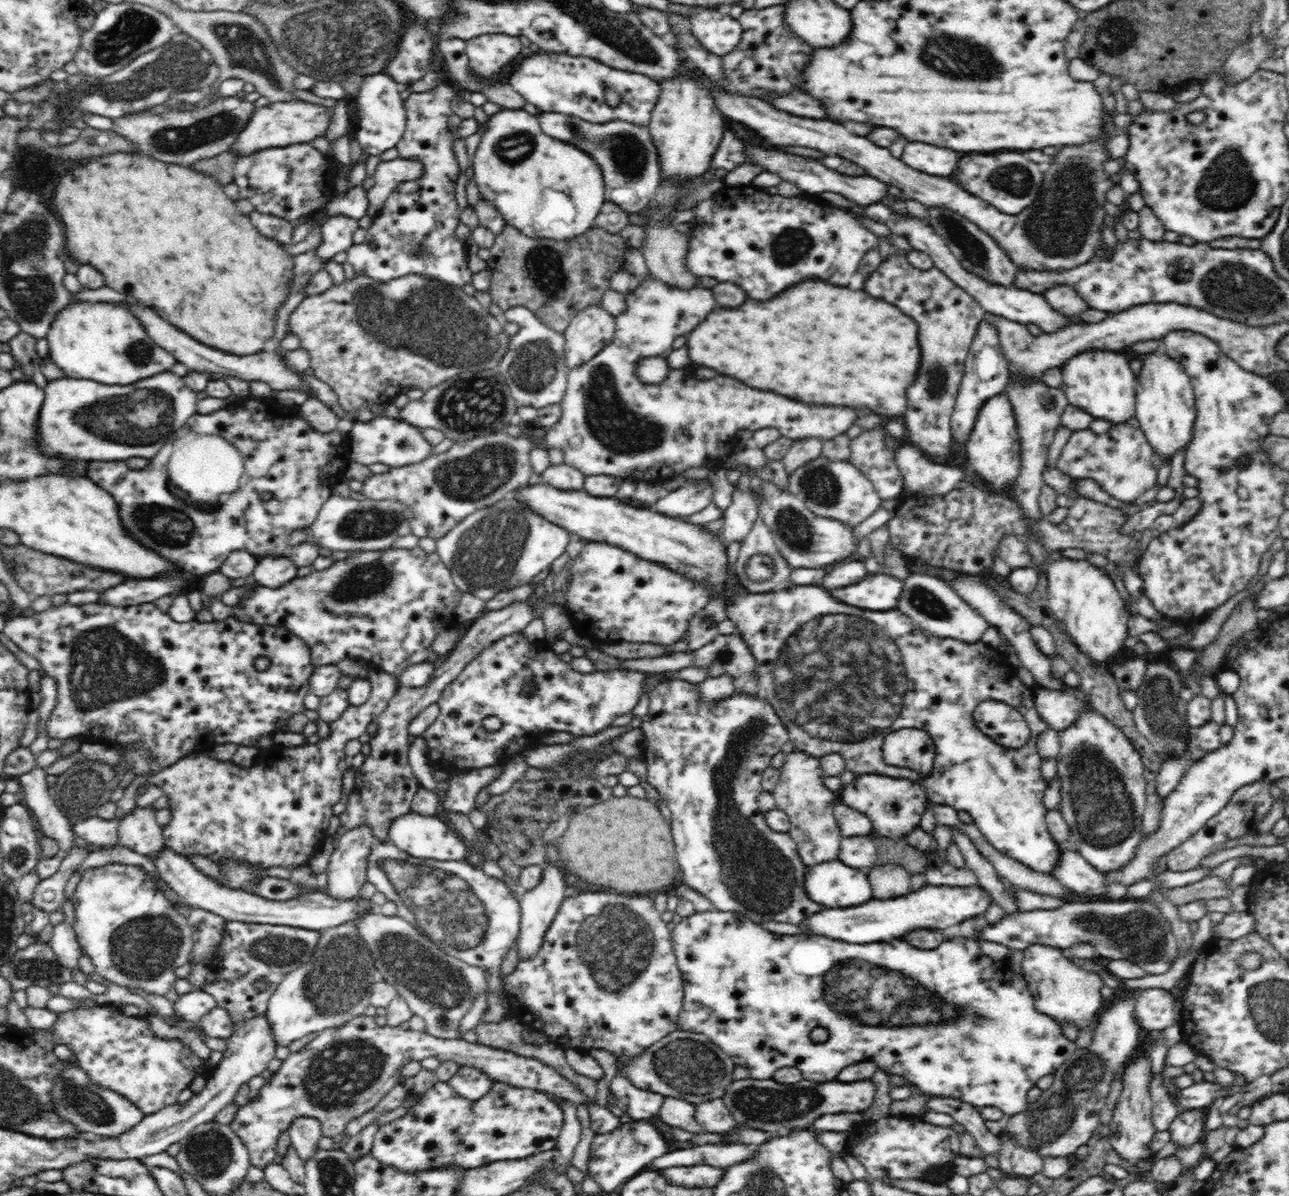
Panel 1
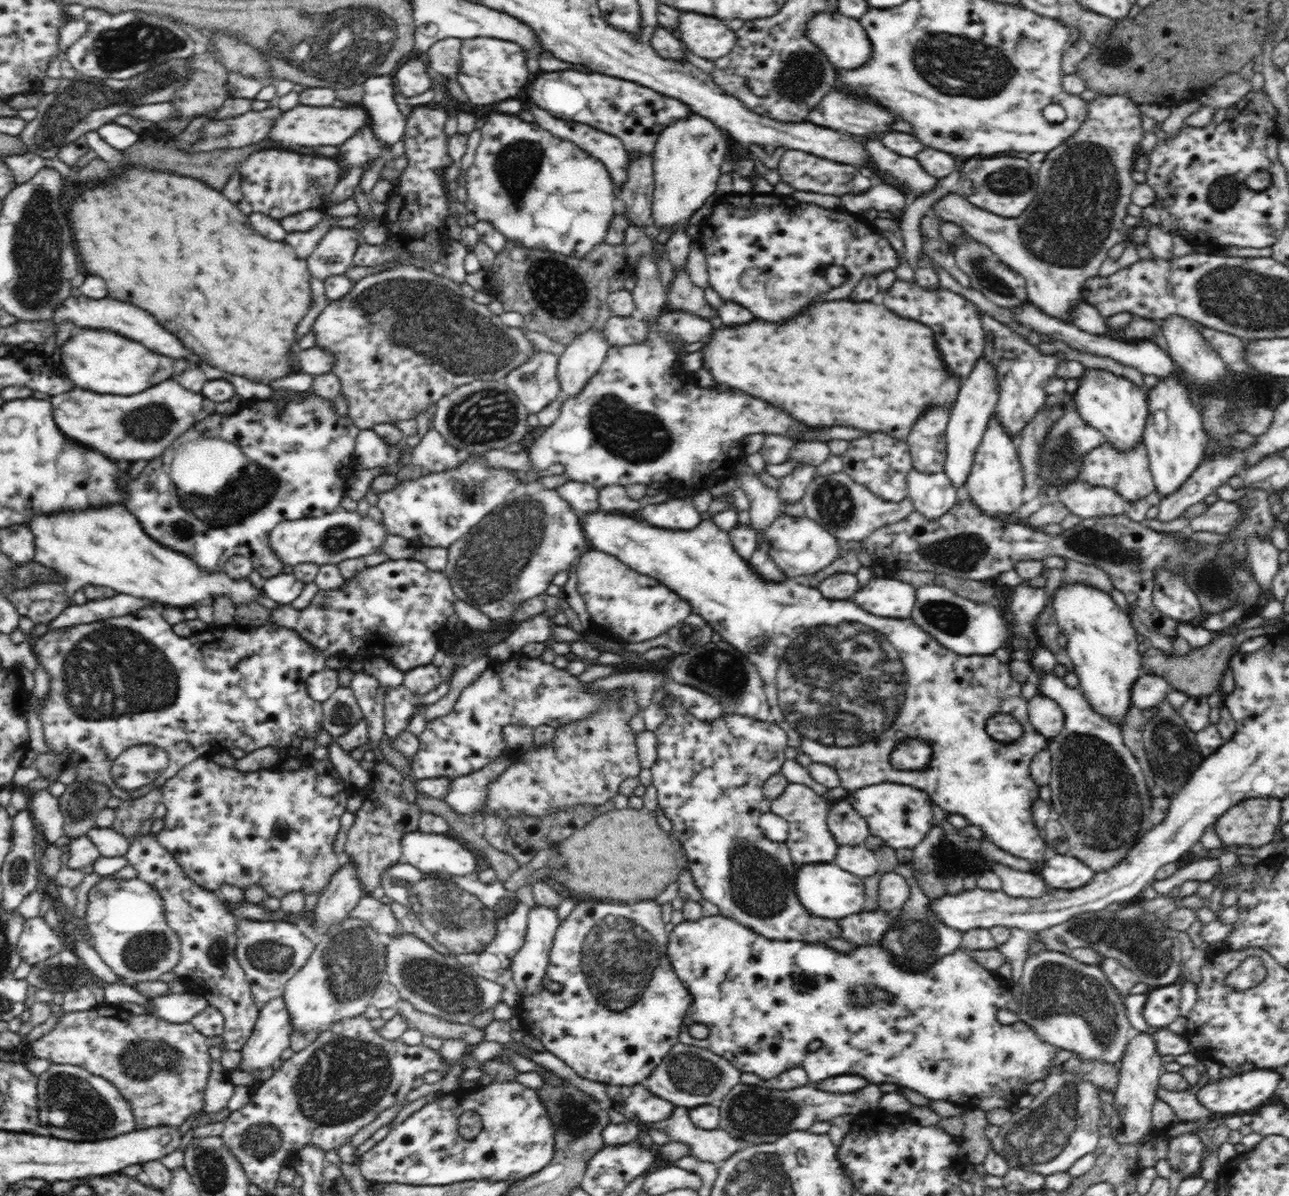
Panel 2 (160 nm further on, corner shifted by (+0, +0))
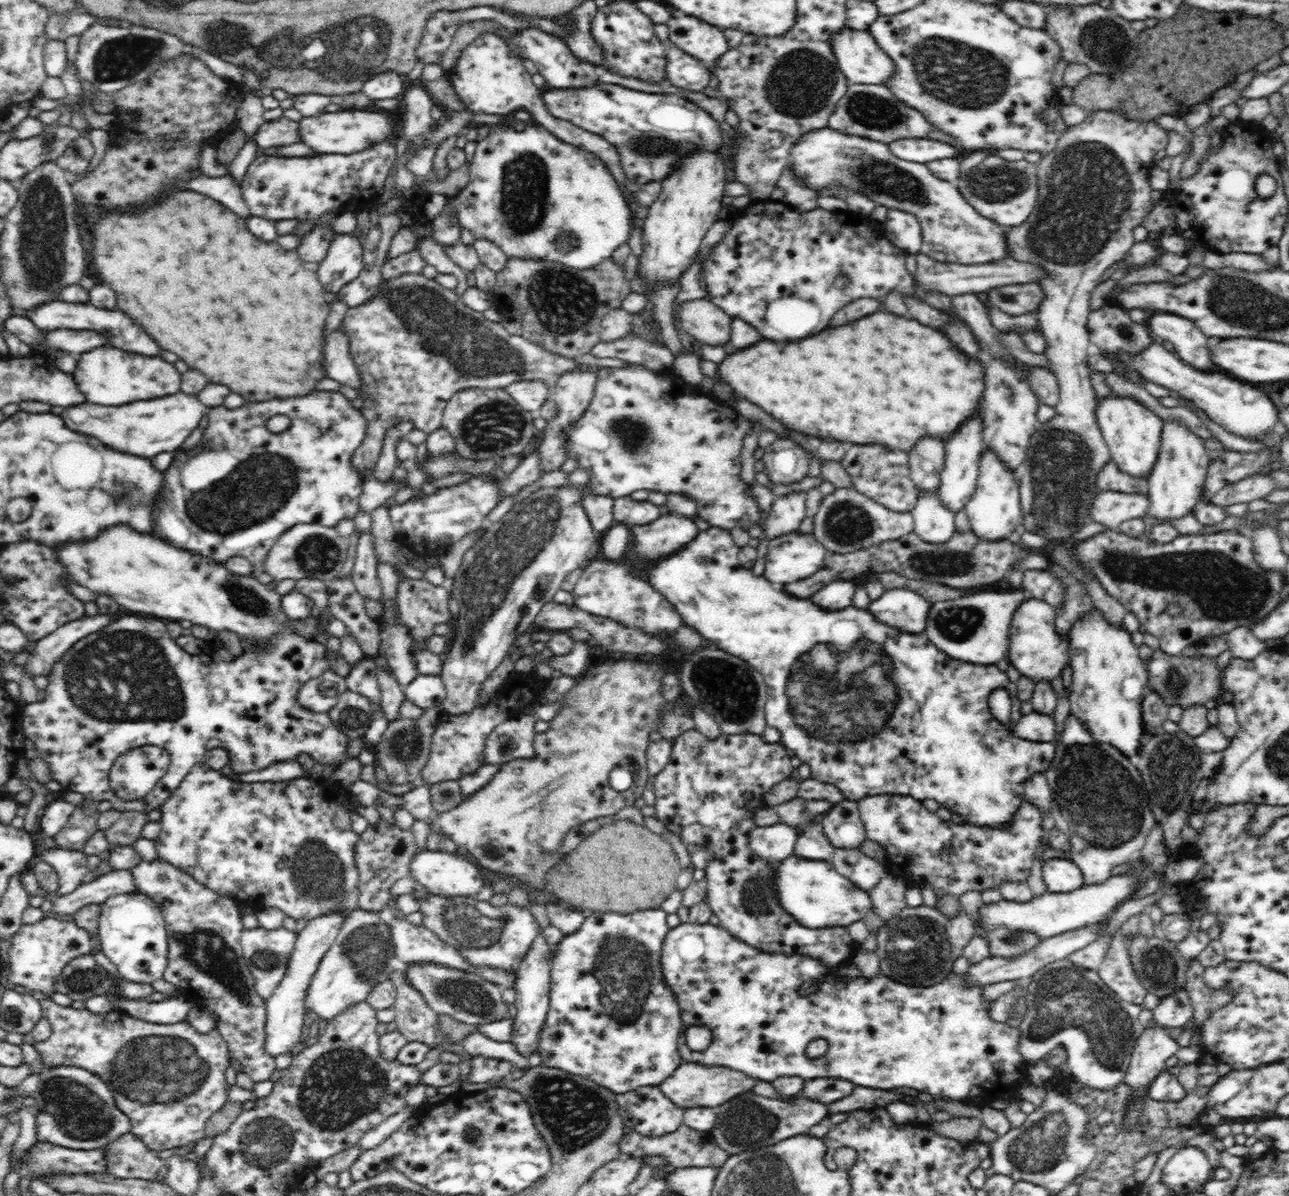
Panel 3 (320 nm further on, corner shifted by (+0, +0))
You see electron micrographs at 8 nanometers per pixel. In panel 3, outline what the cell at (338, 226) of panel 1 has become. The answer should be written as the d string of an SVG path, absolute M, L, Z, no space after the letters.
M336 234L326 258L314 268L322 286L331 294L338 294L364 269L362 254L356 234Z

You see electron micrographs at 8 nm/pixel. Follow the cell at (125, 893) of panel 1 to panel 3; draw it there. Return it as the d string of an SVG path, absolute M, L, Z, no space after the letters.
M136 892L108 898L98 906L98 939L101 951L117 969L122 979L152 983L160 980L168 968L168 937L162 910L150 896Z

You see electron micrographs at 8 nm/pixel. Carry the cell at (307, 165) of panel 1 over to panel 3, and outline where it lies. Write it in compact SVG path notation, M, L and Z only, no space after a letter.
M393 142L377 143L367 150L354 154L316 154L309 157L257 156L247 168L241 182L242 197L251 216L268 220L299 220L314 222L313 228L304 236L296 249L304 264L317 268L326 258L334 231L330 220L344 212L370 210L386 184L388 172L396 160Z

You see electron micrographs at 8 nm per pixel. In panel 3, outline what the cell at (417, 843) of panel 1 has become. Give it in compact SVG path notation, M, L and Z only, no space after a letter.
M427 848L425 851L416 852L410 864L409 875L417 881L418 886L426 889L426 892L457 900L474 897L485 886L485 881L476 864L462 851L450 855L446 852L430 851Z

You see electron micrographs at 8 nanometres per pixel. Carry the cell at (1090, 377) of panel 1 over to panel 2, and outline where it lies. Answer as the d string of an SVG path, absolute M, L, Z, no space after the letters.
M1088 369L1085 376L1078 379L1079 388L1074 395L1079 416L1096 431L1100 431L1107 442L1116 450L1124 452L1143 442L1142 434L1146 429L1149 416L1149 402L1146 386L1138 387L1130 380L1115 376L1104 370Z

